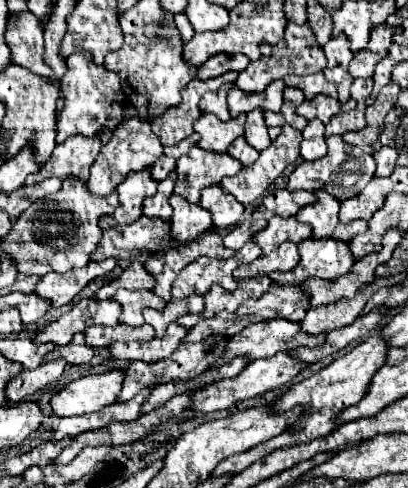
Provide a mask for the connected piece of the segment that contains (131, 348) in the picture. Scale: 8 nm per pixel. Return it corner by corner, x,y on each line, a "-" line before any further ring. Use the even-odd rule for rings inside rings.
177,321
169,323
165,337
161,339
151,339
151,341
131,341
131,343
113,343
111,355
117,359
141,359
141,361
159,361
169,355
179,347
179,343
185,339
187,329
181,327

